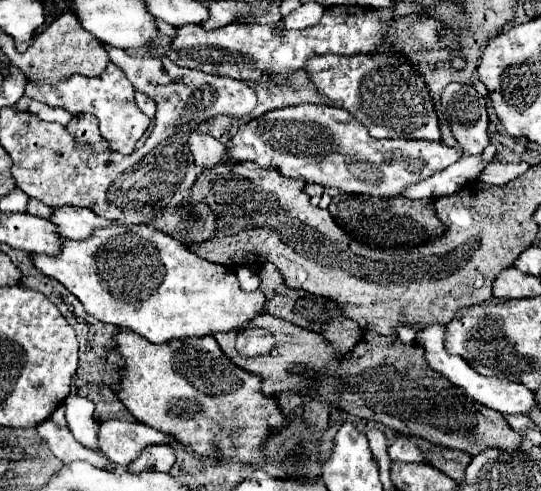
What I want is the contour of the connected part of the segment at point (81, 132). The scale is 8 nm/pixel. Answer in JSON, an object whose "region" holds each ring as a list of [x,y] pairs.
{"region":[[[92,114],[74,116],[72,122],[70,122],[70,126],[66,126],[66,128],[68,128],[68,132],[72,136],[78,138],[78,146],[80,144],[88,144],[96,152],[106,152],[108,150],[108,144],[102,140],[102,136],[98,132],[98,120]]]}

